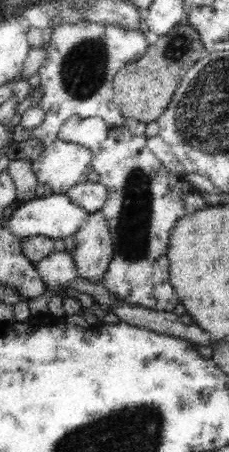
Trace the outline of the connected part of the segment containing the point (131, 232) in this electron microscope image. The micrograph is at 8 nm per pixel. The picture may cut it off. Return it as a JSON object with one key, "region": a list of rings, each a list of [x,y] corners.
{"region":[[[72,116],[59,132],[60,138],[68,142],[85,146],[93,155],[93,170],[96,171],[98,181],[108,189],[108,196],[101,208],[106,217],[114,245],[114,258],[108,265],[104,286],[112,294],[130,305],[155,311],[173,311],[176,306],[176,290],[172,290],[169,281],[169,260],[165,256],[168,252],[168,240],[173,227],[184,214],[192,214],[192,210],[202,210],[210,206],[199,189],[185,177],[176,178],[168,173],[164,164],[156,158],[146,145],[146,135],[136,136],[129,127],[121,126],[114,129],[106,125],[99,117],[80,118]]]}

